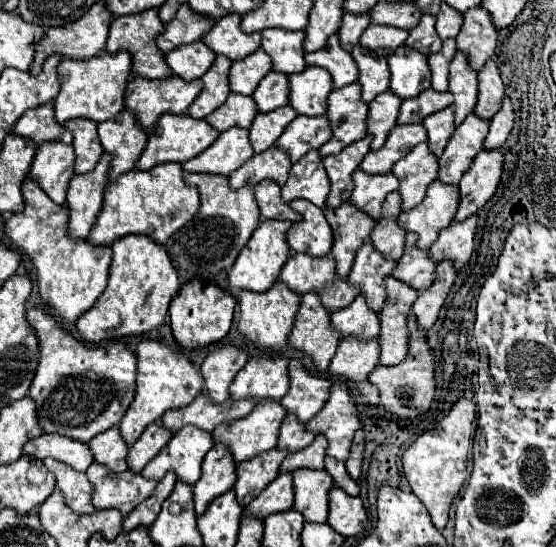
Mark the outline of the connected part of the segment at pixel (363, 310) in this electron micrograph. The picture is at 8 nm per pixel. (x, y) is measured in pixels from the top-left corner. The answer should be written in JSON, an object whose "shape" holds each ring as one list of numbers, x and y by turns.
{"shape":[[358,295,346,309,334,311,332,323,342,337,356,335,356,337,374,339,380,333,378,313,366,305,364,295]]}

